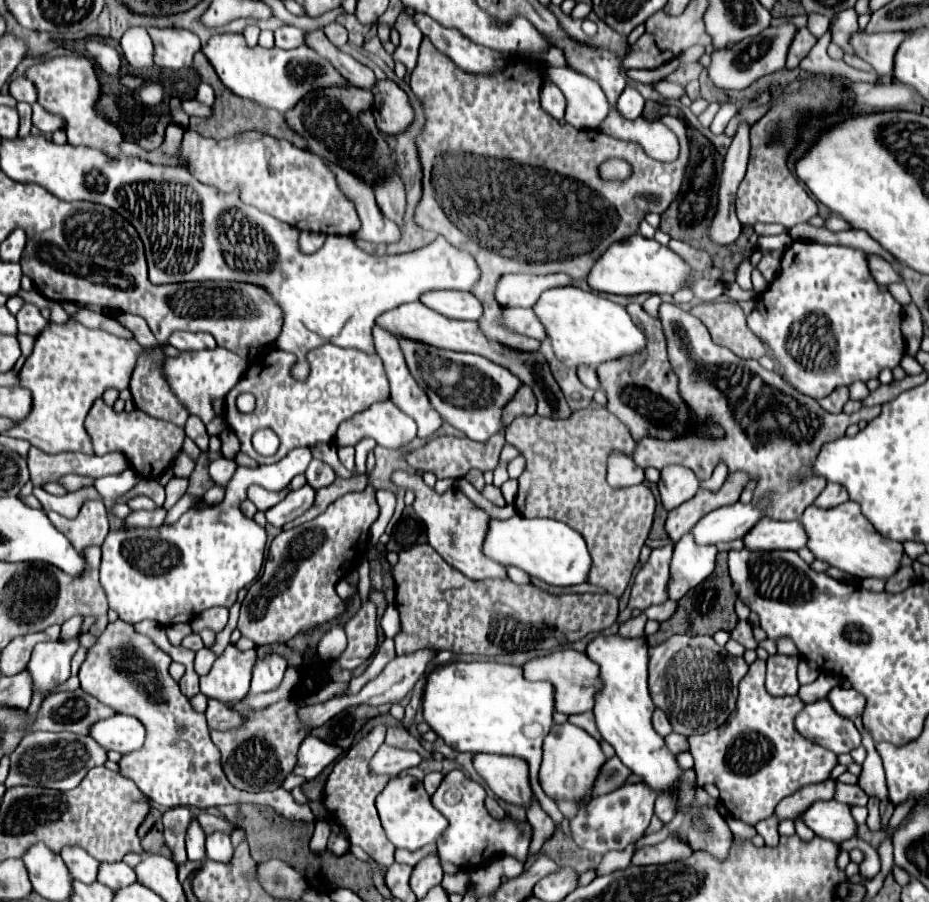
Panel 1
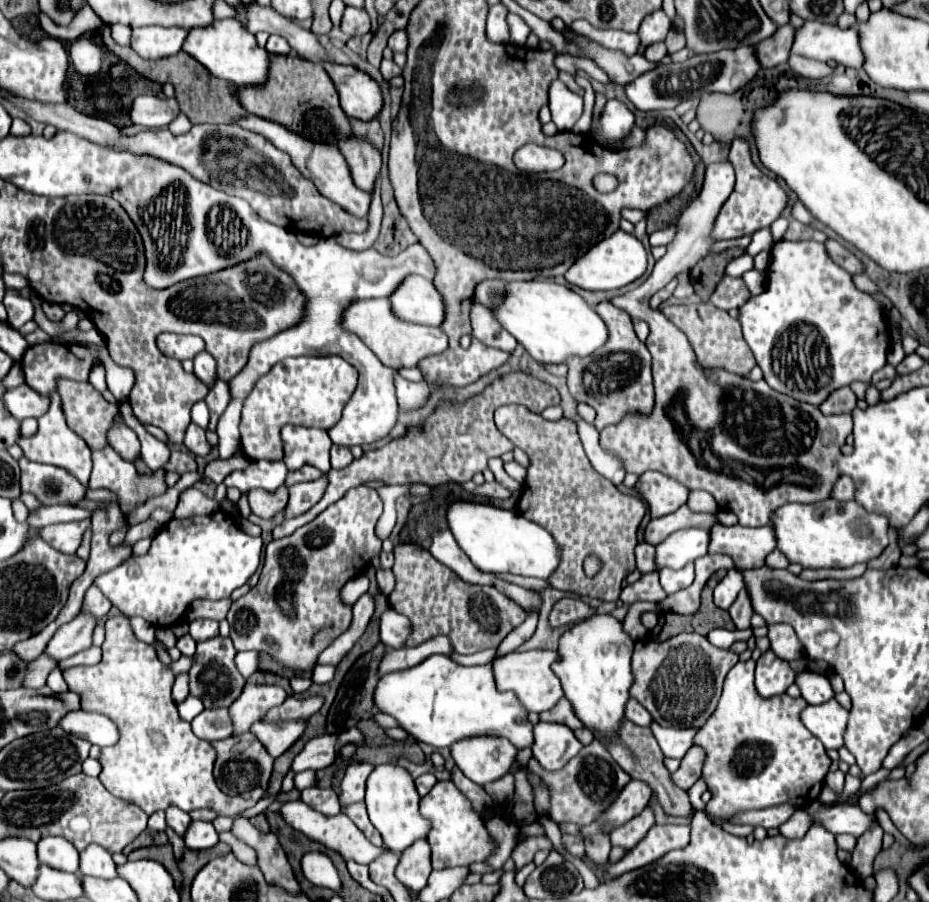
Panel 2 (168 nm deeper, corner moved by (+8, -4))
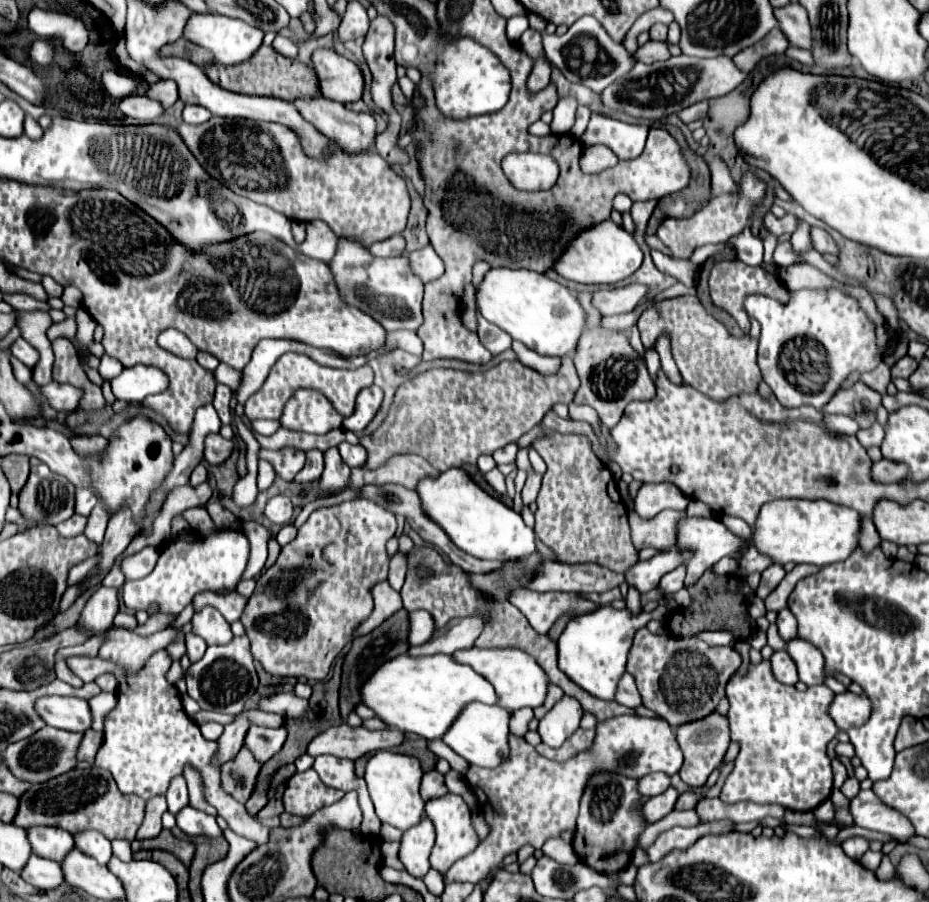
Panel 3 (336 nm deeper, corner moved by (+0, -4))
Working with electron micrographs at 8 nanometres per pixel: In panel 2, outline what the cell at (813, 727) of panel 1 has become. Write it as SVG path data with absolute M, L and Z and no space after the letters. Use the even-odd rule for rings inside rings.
M837 699L825 705L809 705L801 713L803 725L825 745L825 749L843 747L843 733L847 727L849 711L837 703Z

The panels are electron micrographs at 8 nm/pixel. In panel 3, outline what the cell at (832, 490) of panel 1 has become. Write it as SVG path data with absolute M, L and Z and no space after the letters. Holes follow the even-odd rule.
M877 461L871 467L873 483L897 483L905 477L905 465L893 465L893 461Z

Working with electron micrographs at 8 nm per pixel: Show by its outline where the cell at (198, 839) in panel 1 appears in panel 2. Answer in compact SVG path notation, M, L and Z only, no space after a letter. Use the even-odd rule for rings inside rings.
M171 805L169 809L165 809L165 819L167 819L167 825L169 825L169 827L173 827L179 835L183 835L183 833L185 833L185 829L189 827L189 823L191 823L189 813L185 813L185 811L177 809L175 805Z

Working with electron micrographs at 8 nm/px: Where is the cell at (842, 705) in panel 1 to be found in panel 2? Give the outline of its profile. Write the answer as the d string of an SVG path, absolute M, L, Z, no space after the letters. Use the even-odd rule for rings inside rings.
M801 671L795 675L795 683L801 689L801 697L811 705L819 705L819 703L825 703L835 697L835 693L829 685L829 679L821 673Z

